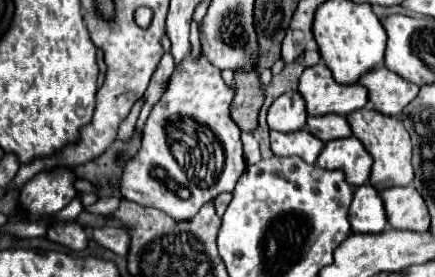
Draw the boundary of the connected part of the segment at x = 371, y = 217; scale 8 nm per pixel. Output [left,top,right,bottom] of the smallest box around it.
[349,185,387,233]

